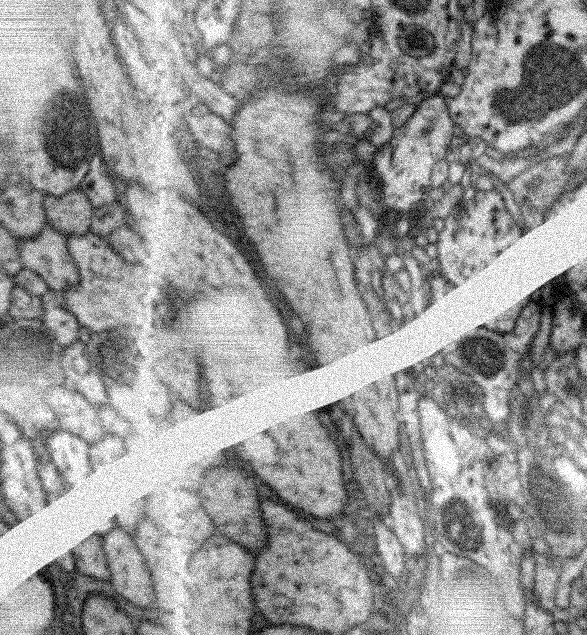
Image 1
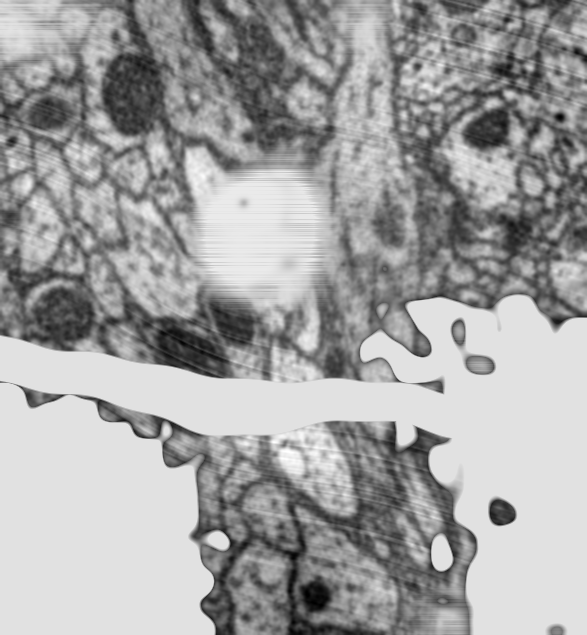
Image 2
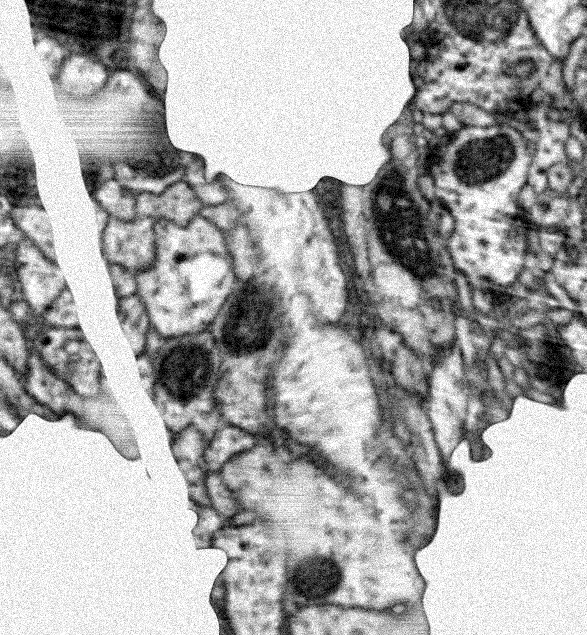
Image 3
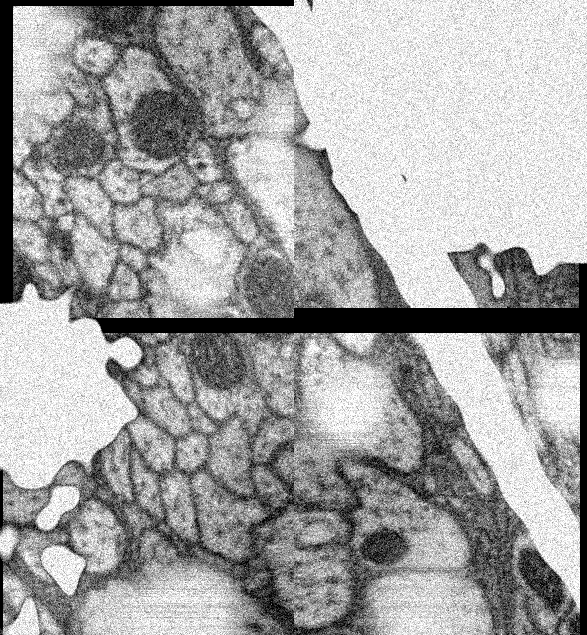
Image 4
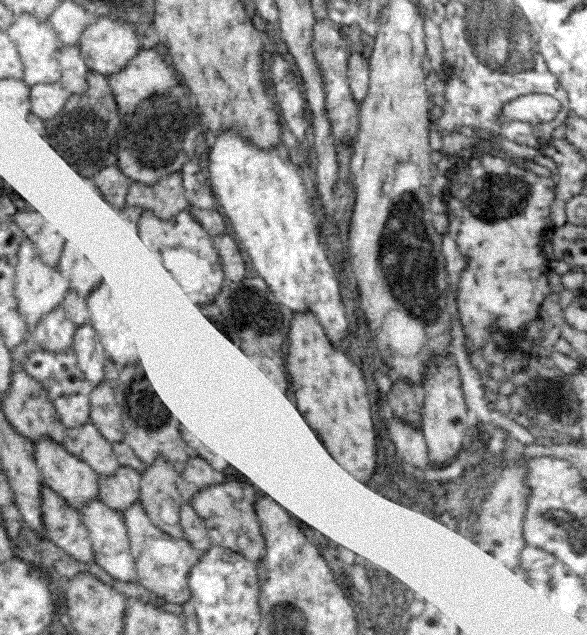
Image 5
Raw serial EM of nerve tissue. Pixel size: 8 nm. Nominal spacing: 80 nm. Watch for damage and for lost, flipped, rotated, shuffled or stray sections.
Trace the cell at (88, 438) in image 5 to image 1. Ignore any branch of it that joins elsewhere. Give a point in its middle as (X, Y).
(77, 414)

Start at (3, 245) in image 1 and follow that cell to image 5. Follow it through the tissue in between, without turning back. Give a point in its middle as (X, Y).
(49, 233)

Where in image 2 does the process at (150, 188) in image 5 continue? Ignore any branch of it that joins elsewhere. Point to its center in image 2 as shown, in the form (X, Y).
(132, 172)

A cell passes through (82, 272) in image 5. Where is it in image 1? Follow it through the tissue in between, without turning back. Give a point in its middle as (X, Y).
(48, 256)

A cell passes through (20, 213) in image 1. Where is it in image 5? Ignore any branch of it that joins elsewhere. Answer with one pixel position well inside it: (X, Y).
(113, 186)

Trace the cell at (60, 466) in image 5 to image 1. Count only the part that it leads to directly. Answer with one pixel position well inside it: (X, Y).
(70, 454)

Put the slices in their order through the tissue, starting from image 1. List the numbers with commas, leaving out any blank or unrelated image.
1, 2, 4, 3, 5

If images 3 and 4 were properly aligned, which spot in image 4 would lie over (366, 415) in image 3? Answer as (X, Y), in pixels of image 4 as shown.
(406, 428)

